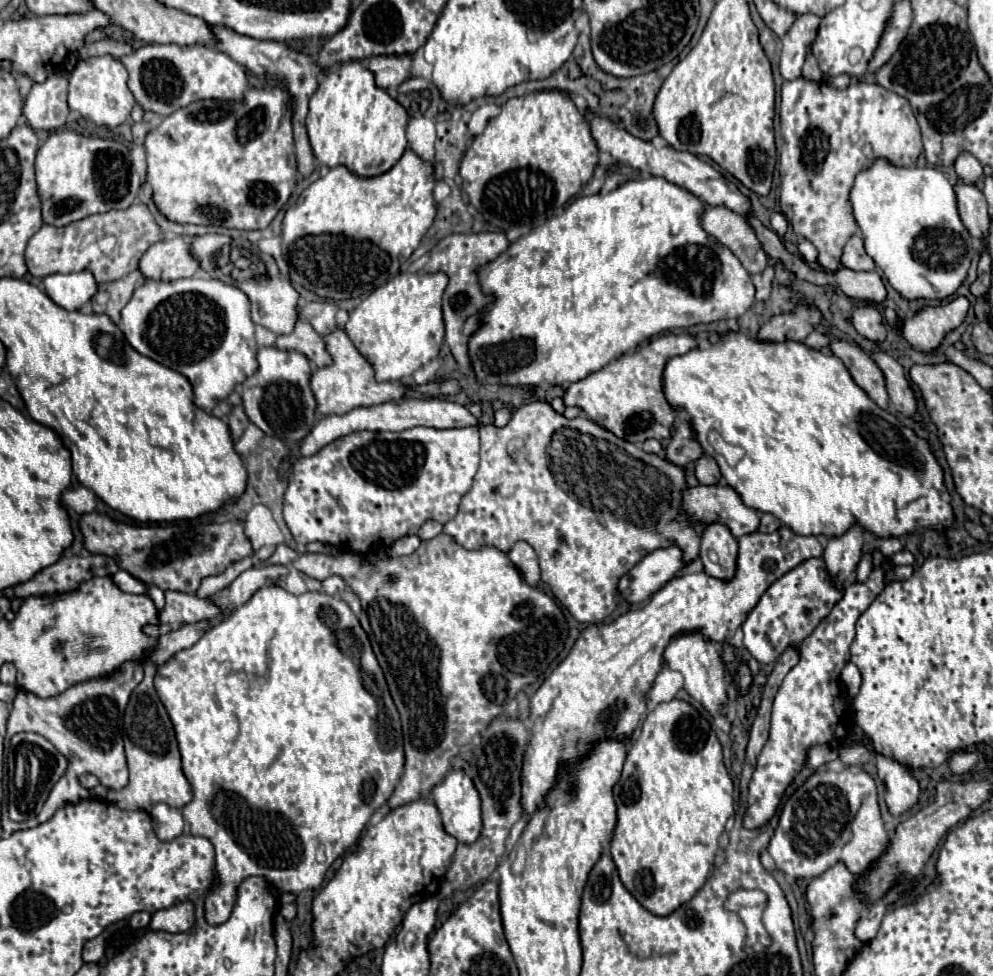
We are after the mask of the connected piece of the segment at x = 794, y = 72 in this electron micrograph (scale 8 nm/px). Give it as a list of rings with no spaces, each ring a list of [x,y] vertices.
[[[813,14],[799,16],[793,26],[783,36],[783,48],[781,48],[781,76],[785,80],[795,80],[801,76],[803,62],[811,50],[811,44],[817,36],[821,18]]]

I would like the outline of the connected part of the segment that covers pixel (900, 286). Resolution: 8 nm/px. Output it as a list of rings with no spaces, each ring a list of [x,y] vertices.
[[[875,160],[871,168],[857,174],[851,190],[853,216],[863,232],[865,250],[883,270],[889,284],[907,300],[929,298],[941,300],[957,292],[965,282],[967,270],[973,258],[975,240],[963,226],[957,212],[957,198],[951,182],[937,168],[897,168],[887,160]]]

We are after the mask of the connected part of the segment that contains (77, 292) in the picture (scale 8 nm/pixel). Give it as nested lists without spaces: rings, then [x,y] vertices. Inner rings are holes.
[[[71,272],[71,274],[49,274],[43,278],[47,296],[55,300],[65,310],[79,310],[97,292],[97,282],[91,272]]]

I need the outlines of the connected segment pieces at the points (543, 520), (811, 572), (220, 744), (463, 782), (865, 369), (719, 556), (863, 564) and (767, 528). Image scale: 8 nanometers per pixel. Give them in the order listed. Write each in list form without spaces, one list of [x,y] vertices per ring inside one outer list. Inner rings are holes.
[[[543,402],[519,408],[517,418],[511,418],[503,428],[481,426],[479,436],[479,470],[469,494],[465,494],[459,504],[457,516],[443,526],[443,532],[467,550],[489,544],[501,552],[509,552],[517,540],[525,540],[539,556],[543,582],[549,584],[555,598],[561,600],[579,622],[593,624],[607,618],[615,610],[619,578],[649,552],[677,544],[685,554],[685,562],[697,558],[699,536],[679,510],[685,474],[669,460],[647,454],[627,440],[619,440],[613,432],[607,432],[585,416],[567,420],[557,414],[551,404]]]
[[[821,558],[805,560],[803,564],[795,566],[779,580],[775,580],[759,598],[755,608],[747,614],[745,622],[741,624],[745,648],[761,664],[775,662],[785,652],[785,648],[799,646],[831,612],[831,608],[841,600],[841,596],[843,592],[831,584],[825,562]]]
[[[281,586],[261,588],[259,592],[255,592],[255,596],[251,596],[247,604],[237,608],[217,626],[209,628],[199,638],[199,642],[195,642],[187,650],[177,652],[171,660],[157,668],[155,686],[177,734],[183,758],[183,772],[193,786],[193,800],[183,808],[183,818],[189,822],[193,836],[207,838],[215,848],[215,870],[219,872],[219,888],[215,888],[211,896],[207,896],[205,916],[229,916],[235,902],[235,888],[247,876],[263,876],[271,886],[283,892],[317,890],[323,882],[327,868],[357,842],[371,814],[389,800],[403,774],[405,756],[399,712],[391,700],[383,670],[373,656],[367,634],[363,632],[353,610],[343,600],[337,600],[337,596],[321,592],[305,592],[301,596],[293,596]],[[319,846],[325,852],[323,862],[317,860]]]
[[[451,770],[431,794],[445,830],[457,842],[475,842],[481,834],[481,800],[473,780],[463,770]]]
[[[831,338],[829,348],[837,358],[843,360],[843,364],[851,372],[853,380],[869,394],[869,398],[877,406],[887,408],[889,394],[887,394],[887,386],[885,386],[885,376],[879,370],[879,366],[871,360],[871,356],[867,352],[863,352],[861,348],[851,346],[849,342],[839,340],[839,338]]]
[[[709,524],[701,538],[701,554],[705,574],[731,580],[737,572],[737,540],[723,524]]]
[[[863,556],[859,566],[857,566],[857,582],[865,582],[867,576],[871,574],[873,570],[873,562],[871,562],[871,556]]]
[[[761,514],[759,532],[775,532],[779,526],[781,526],[781,522],[773,514]]]

